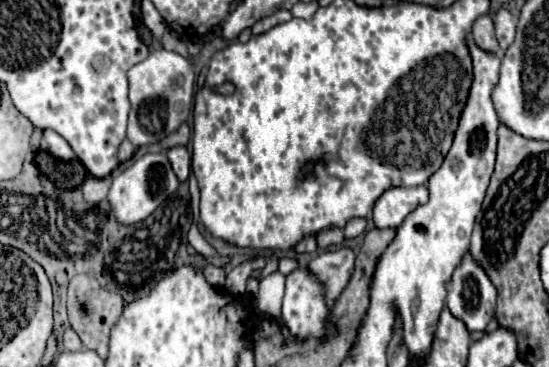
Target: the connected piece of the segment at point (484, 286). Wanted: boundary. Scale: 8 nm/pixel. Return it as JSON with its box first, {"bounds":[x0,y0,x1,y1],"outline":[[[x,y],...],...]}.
{"bounds":[446,254,496,332],"outline":[[[466,254],[462,264],[454,270],[452,282],[448,284],[446,306],[454,316],[466,322],[468,330],[484,332],[494,318],[496,290],[470,254]]]}

